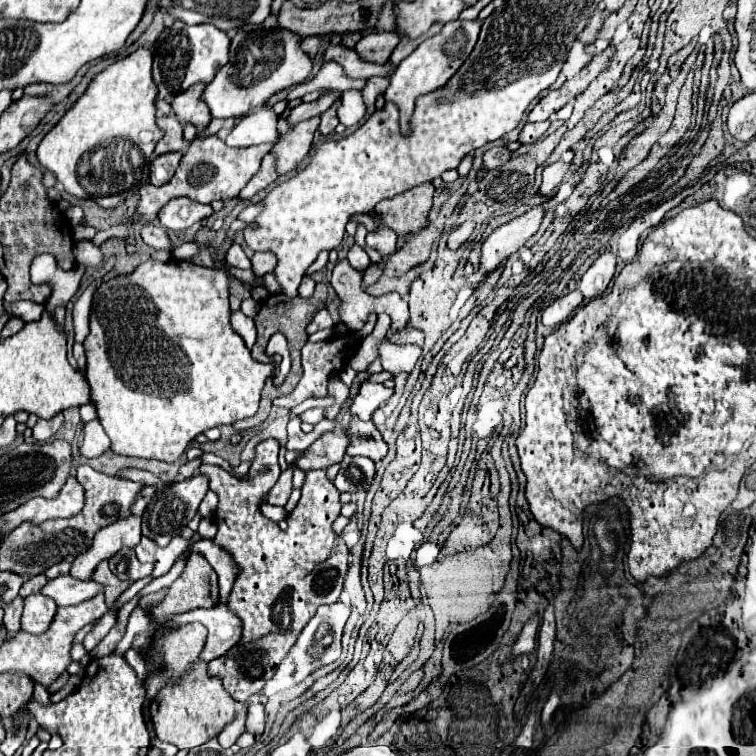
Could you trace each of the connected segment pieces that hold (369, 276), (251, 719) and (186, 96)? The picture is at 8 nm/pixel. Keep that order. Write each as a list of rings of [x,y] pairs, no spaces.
[[[382,256],[382,259],[379,263],[370,264],[370,266],[366,269],[363,276],[363,288],[372,285],[373,283],[375,283],[375,281],[377,281],[377,279],[379,279],[379,277],[383,273],[385,261],[387,259],[387,257]]]
[[[250,703],[247,707],[246,731],[261,735],[265,729],[265,707],[261,703]]]
[[[195,83],[195,87],[189,87],[187,91],[175,95],[171,103],[177,119],[191,121],[199,131],[205,129],[211,121],[211,113],[207,111],[207,105],[201,99],[205,87],[207,87],[205,83]]]

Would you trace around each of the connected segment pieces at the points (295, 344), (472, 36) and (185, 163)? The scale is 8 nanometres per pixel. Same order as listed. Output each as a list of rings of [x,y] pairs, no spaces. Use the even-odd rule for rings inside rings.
[[[317,283],[315,287],[315,293],[313,297],[309,299],[303,299],[303,297],[293,297],[293,299],[287,299],[287,295],[283,293],[275,293],[275,295],[269,295],[263,305],[261,305],[261,311],[257,313],[255,317],[255,325],[257,325],[257,341],[251,349],[251,355],[265,363],[265,345],[269,341],[269,337],[275,333],[275,331],[281,331],[285,337],[287,337],[287,343],[289,343],[289,353],[291,353],[291,361],[293,361],[293,369],[299,371],[299,357],[301,357],[301,347],[307,343],[307,335],[305,335],[305,327],[307,323],[313,319],[313,315],[325,307],[325,299],[327,299],[327,285],[325,283]]]
[[[479,19],[449,21],[443,25],[443,29],[437,35],[425,39],[409,57],[405,57],[399,63],[397,71],[391,75],[391,83],[385,91],[385,99],[397,103],[397,107],[401,111],[401,131],[403,133],[407,133],[407,129],[409,129],[409,117],[413,113],[415,99],[419,95],[435,91],[437,87],[443,87],[457,73],[457,69],[463,65],[463,61],[469,57],[469,53],[473,51],[475,43],[477,43],[479,27],[481,27]]]
[[[211,135],[211,137],[197,137],[191,147],[183,153],[183,159],[181,159],[181,165],[177,167],[173,179],[161,187],[155,187],[155,185],[143,185],[139,191],[141,191],[141,201],[139,201],[139,207],[137,211],[141,213],[141,219],[139,223],[141,225],[147,225],[147,223],[153,223],[157,219],[157,213],[159,209],[169,201],[169,199],[175,199],[175,197],[189,197],[193,201],[199,201],[199,203],[211,203],[215,199],[233,199],[239,195],[239,191],[247,185],[247,181],[259,171],[259,165],[261,165],[261,159],[271,151],[275,143],[265,143],[265,145],[255,145],[255,147],[247,147],[247,149],[231,149],[227,147],[217,135]]]

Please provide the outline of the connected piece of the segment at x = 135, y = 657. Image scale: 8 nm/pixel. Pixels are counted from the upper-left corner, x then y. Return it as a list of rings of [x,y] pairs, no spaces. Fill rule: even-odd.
[[[129,649],[129,651],[125,653],[125,659],[127,659],[127,663],[133,667],[133,671],[135,671],[143,681],[149,677],[149,671],[147,671],[147,665],[145,665],[143,655],[139,655],[135,649]]]

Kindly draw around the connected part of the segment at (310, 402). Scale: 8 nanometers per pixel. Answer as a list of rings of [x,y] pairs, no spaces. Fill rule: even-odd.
[[[327,395],[327,397],[324,398],[309,398],[308,400],[305,400],[301,404],[294,407],[290,414],[292,416],[300,415],[304,411],[314,408],[314,407],[320,407],[325,408],[327,406],[330,406],[334,403],[334,398],[332,396]]]

